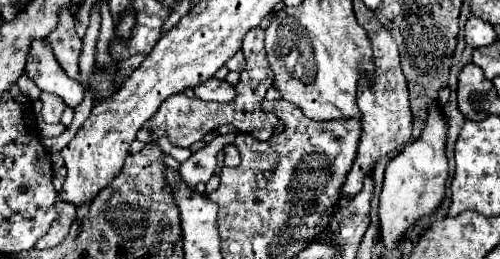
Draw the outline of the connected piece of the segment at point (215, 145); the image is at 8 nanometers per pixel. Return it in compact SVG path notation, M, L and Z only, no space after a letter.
M238 131L236 133L228 133L228 135L216 135L208 145L204 145L200 151L192 153L190 159L186 159L180 165L180 175L182 175L184 183L194 187L192 191L198 191L198 185L206 185L208 183L208 179L212 177L212 173L216 169L216 155L226 145L232 145L236 135L238 135Z

